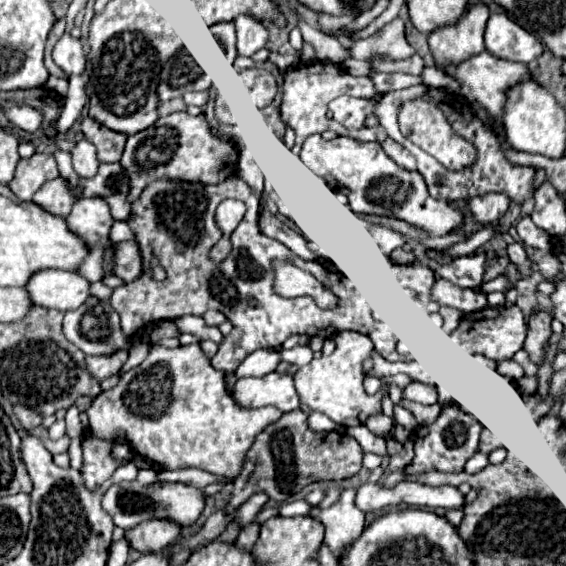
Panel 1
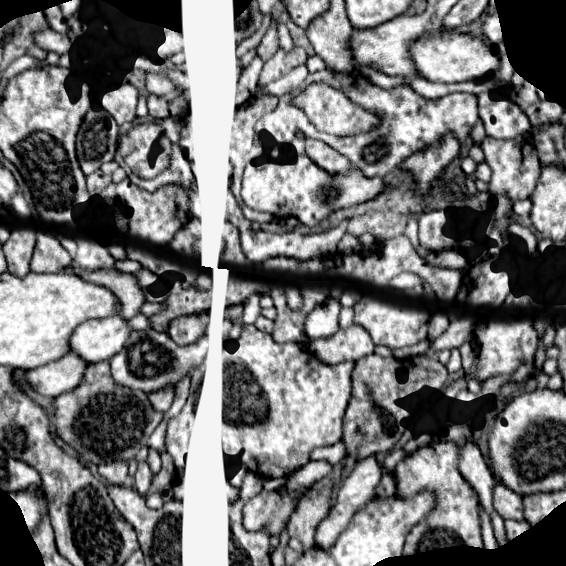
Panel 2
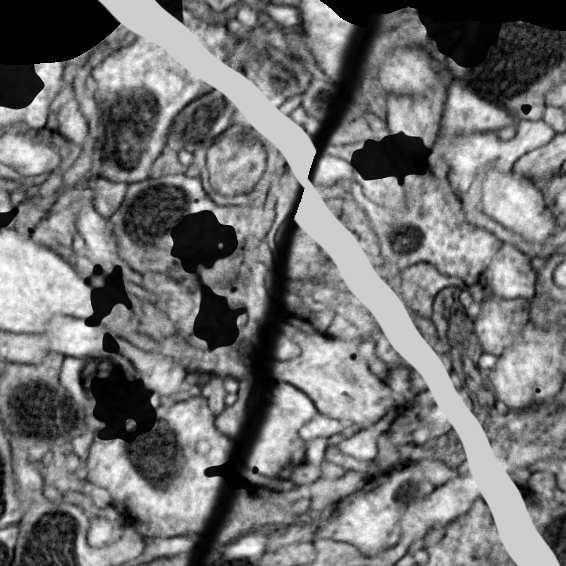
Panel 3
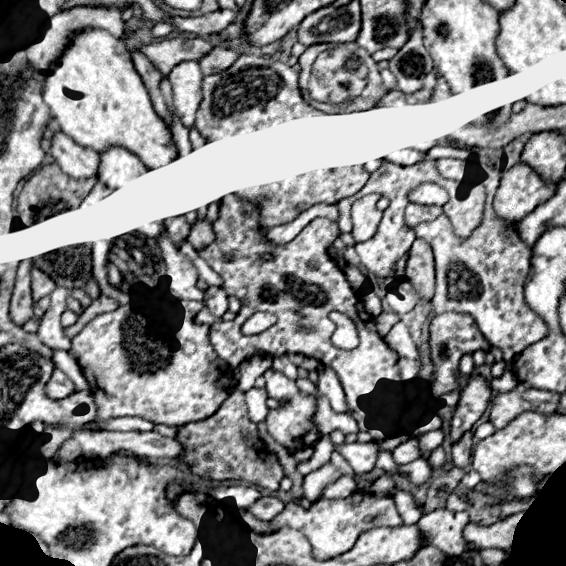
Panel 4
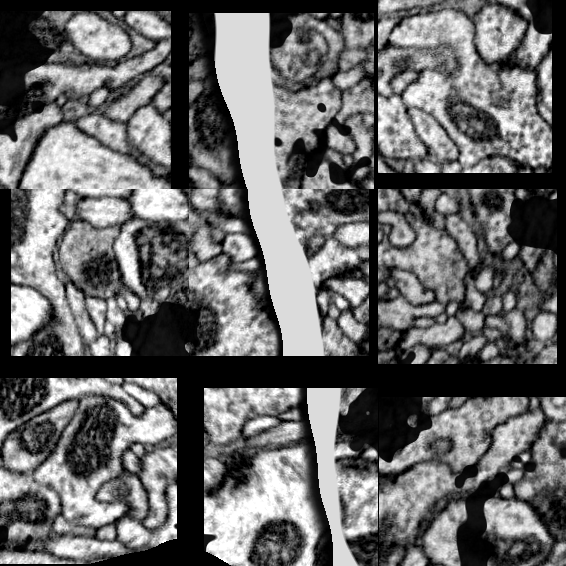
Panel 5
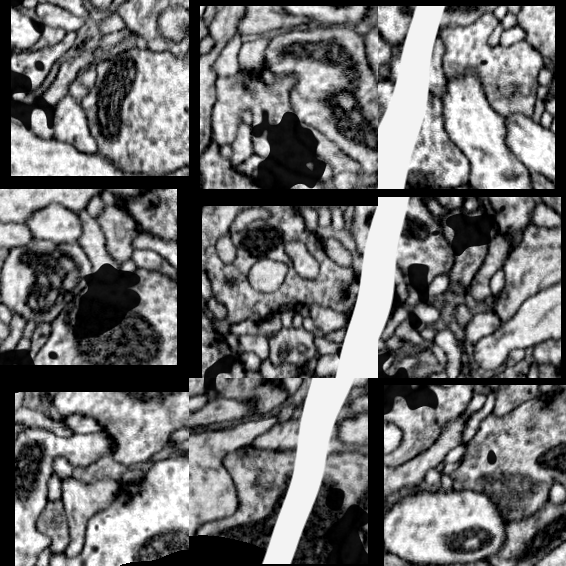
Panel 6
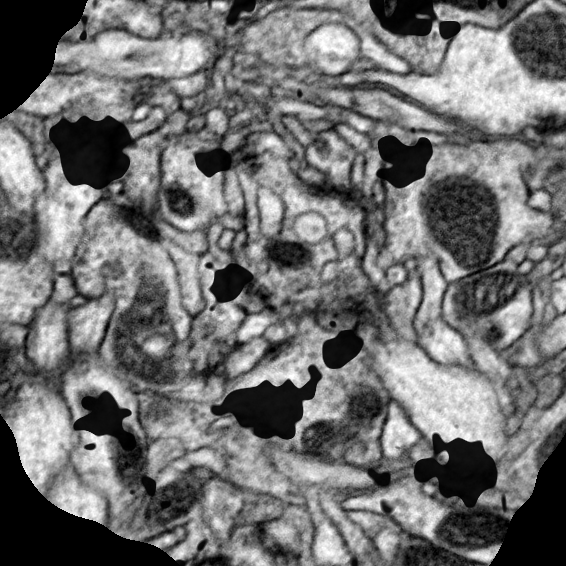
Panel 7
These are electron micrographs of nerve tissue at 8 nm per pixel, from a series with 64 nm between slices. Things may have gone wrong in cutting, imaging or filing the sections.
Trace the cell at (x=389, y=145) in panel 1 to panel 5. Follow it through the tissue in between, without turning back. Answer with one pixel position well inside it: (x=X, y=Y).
(x=442, y=147)

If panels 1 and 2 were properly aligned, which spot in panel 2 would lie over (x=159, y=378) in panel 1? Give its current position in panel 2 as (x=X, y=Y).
(x=236, y=374)

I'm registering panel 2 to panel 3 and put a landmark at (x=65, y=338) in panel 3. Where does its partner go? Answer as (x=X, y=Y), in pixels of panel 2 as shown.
(x=102, y=341)

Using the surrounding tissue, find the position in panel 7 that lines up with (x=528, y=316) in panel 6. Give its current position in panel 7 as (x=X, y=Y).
(x=138, y=67)

